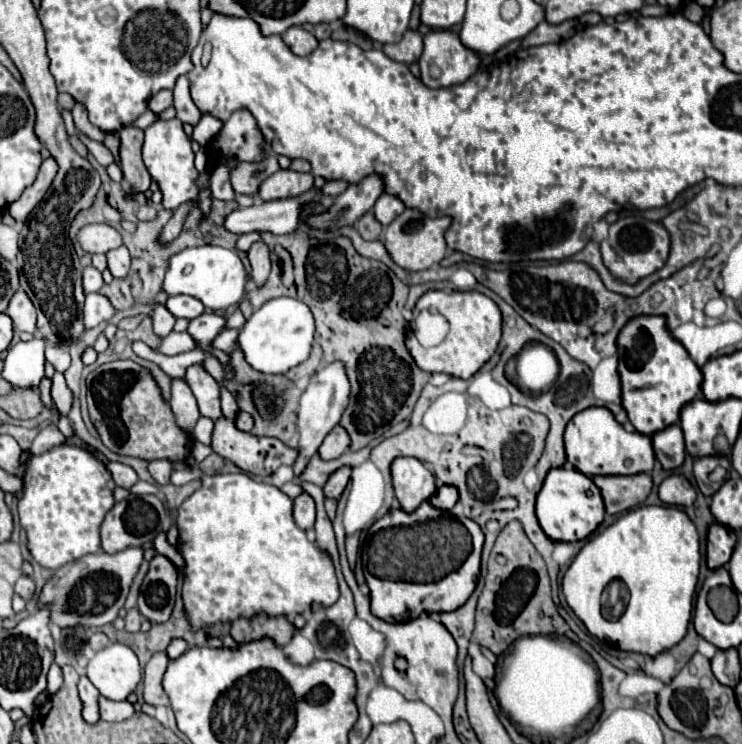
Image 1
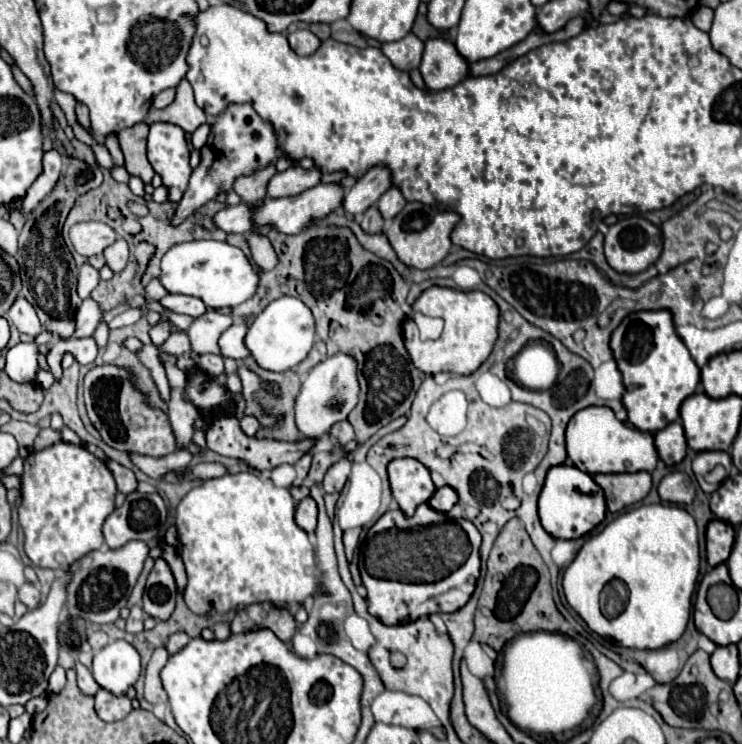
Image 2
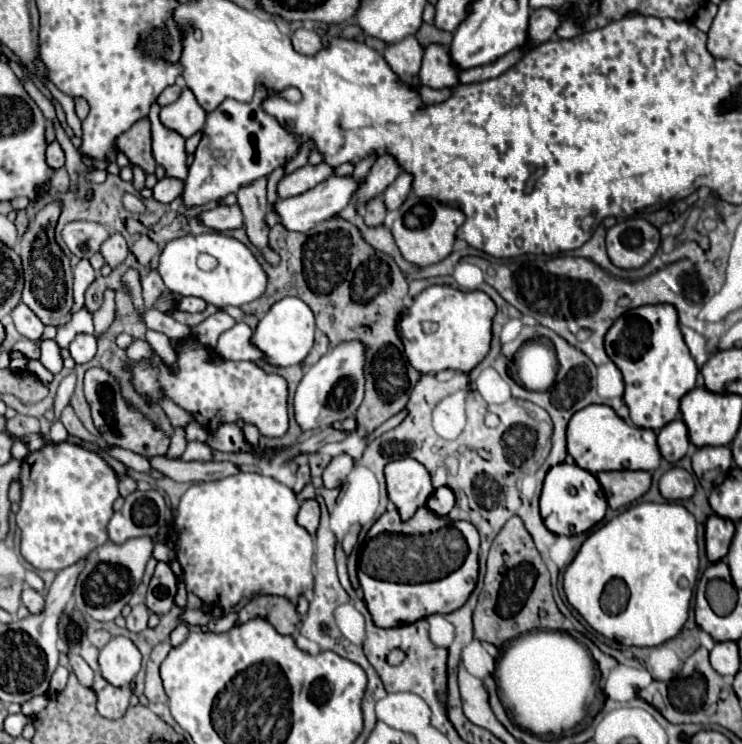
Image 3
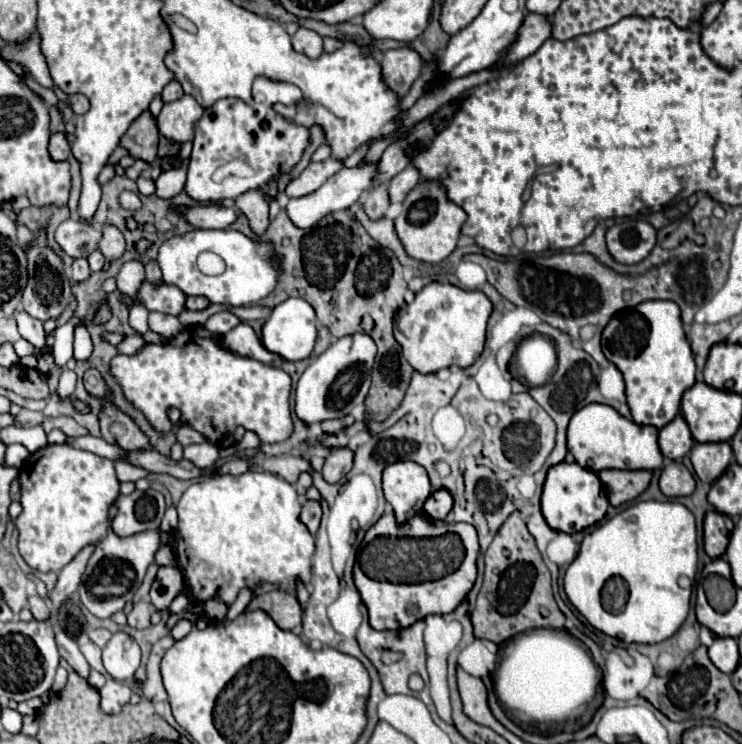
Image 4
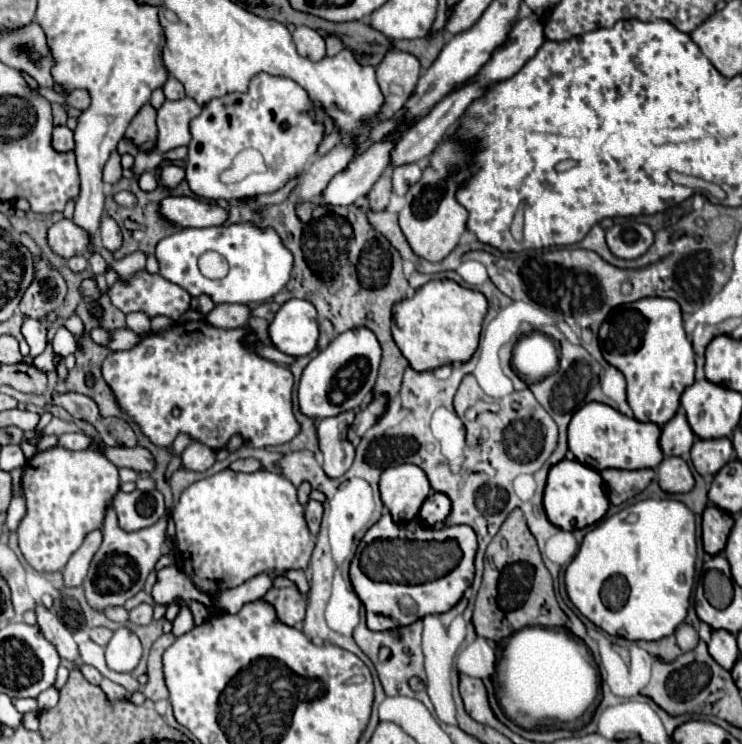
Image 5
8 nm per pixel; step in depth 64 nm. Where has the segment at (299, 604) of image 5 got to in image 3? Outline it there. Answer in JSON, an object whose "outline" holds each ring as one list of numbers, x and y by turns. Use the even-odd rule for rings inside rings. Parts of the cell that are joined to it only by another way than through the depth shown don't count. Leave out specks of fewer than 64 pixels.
{"outline":[[256,596,238,612,236,624,244,624,252,618,264,618,268,620,276,632,284,636,292,636,300,626,300,616,290,600,284,600,280,596]]}

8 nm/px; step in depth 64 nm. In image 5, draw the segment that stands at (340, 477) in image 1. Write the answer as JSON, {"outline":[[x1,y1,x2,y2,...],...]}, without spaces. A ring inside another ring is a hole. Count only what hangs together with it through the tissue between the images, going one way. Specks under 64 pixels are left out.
{"outline":[[354,412,320,420,320,452,324,456,322,468,328,478,340,478,354,462,354,446,346,440,346,430,354,422]]}

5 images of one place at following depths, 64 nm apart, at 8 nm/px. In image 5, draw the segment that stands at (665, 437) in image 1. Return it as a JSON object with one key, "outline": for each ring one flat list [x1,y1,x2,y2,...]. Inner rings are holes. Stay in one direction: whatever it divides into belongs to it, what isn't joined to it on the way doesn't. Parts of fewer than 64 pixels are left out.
{"outline":[[680,408,676,412,676,416,662,426,662,434,660,434,660,448,664,452,664,456,684,456,690,452,692,444,694,444,696,436,692,434,684,410]]}

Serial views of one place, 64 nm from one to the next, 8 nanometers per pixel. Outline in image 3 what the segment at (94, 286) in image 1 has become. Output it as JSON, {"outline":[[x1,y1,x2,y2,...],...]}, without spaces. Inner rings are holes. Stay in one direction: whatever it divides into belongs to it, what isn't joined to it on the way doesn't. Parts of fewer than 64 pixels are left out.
{"outline":[[80,260,78,266,74,266,74,300,76,300,78,308,84,306,84,294,94,280,96,280,96,272,90,266,90,262]]}

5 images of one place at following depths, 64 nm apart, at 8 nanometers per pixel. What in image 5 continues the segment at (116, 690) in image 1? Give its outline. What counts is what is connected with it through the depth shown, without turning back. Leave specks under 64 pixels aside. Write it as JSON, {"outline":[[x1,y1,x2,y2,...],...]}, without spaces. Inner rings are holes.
{"outline":[[118,628,106,646,106,664,114,672,132,672,142,658,140,640,128,630]]}

